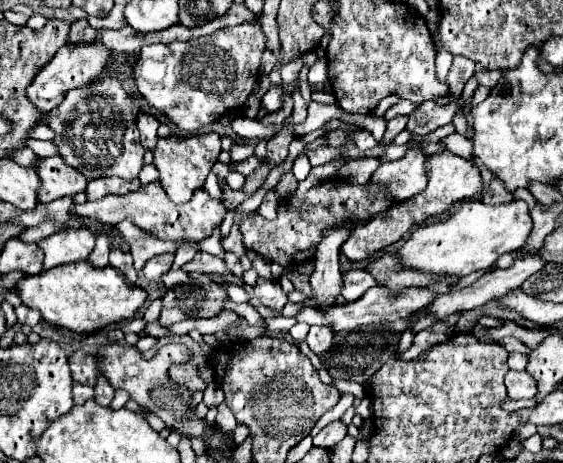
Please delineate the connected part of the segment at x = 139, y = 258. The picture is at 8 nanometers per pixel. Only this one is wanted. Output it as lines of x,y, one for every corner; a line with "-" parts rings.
120,222
116,224
120,234
130,242
130,254
134,258
134,268
136,272
140,272
144,268
144,264
154,258
156,254
162,252
176,252
180,248
180,244
176,242
162,242
158,238
148,236
148,232
142,232
138,226
134,226
132,222

